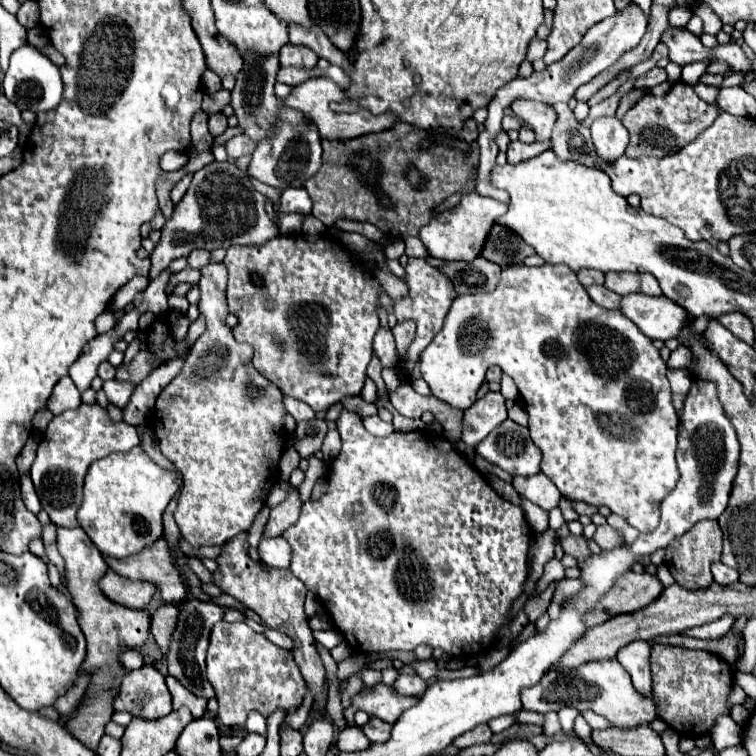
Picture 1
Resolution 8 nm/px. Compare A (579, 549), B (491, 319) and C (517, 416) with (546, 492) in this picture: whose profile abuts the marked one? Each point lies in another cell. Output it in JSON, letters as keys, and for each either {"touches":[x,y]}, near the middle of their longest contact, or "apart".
{"A":"apart","B":{"touches":[552,483]},"C":"apart"}

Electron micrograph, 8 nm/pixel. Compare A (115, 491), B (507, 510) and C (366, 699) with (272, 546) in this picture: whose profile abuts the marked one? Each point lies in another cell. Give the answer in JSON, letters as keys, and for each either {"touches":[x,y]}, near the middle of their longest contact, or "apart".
{"A":"apart","B":{"touches":[289,548]},"C":"apart"}

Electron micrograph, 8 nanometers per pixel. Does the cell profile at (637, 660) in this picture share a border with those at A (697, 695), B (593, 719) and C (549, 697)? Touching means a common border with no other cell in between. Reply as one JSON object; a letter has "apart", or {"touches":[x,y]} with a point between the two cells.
{"A":{"touches":[650,670]},"B":"apart","C":{"touches":[631,680]}}

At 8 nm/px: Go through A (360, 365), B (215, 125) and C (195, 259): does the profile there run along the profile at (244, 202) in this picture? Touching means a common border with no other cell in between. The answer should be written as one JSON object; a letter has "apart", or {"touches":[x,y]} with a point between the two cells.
{"A":{"touches":[254,245]},"B":"apart","C":{"touches":[199,248]}}

